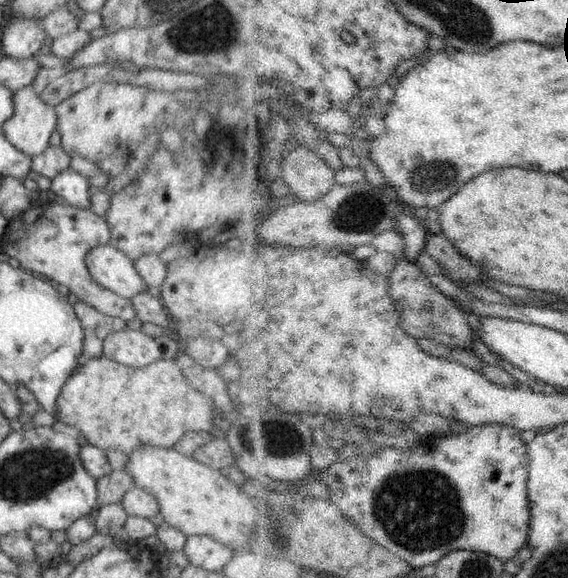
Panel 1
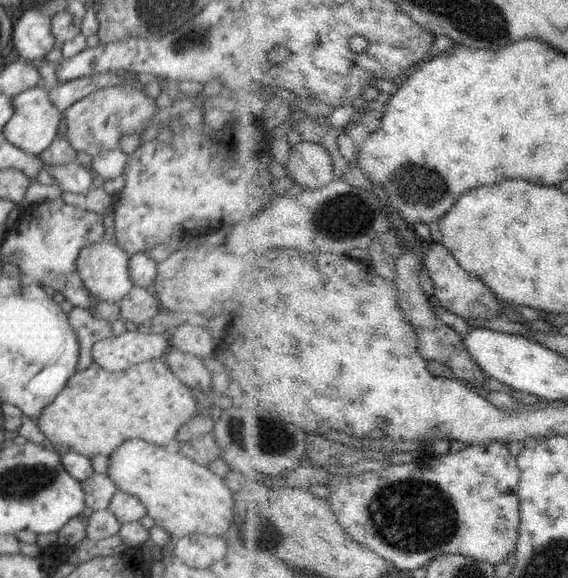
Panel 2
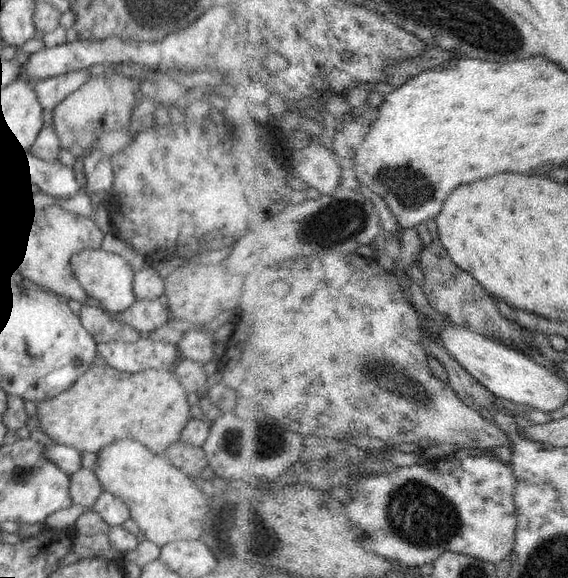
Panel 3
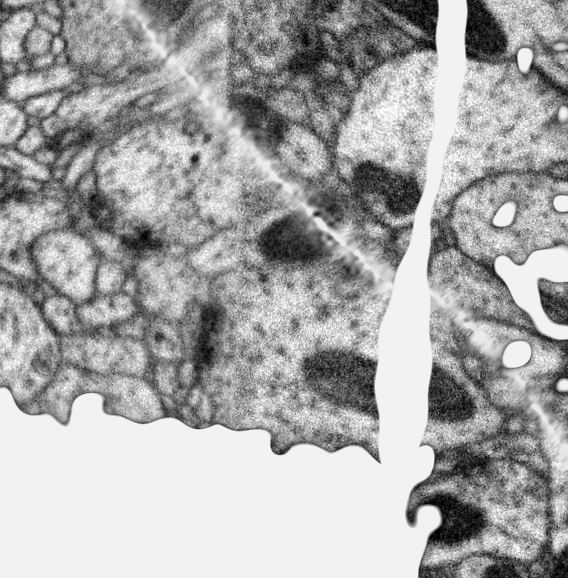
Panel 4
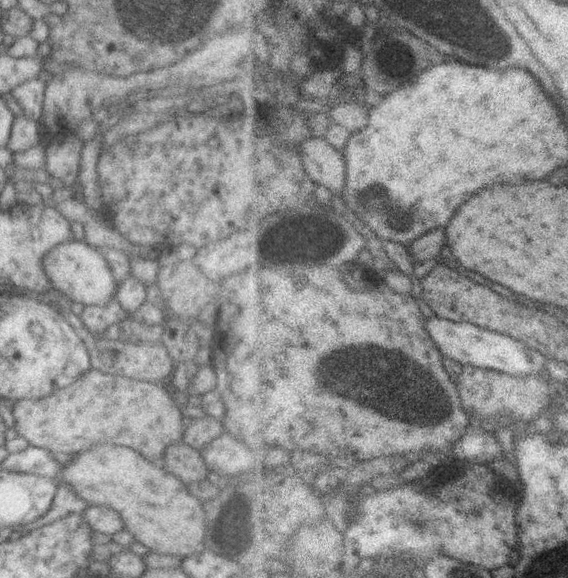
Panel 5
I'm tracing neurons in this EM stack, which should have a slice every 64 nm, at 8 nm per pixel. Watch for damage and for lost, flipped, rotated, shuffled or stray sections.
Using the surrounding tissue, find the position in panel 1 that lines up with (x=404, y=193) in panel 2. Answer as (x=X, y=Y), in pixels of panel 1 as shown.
(x=407, y=191)

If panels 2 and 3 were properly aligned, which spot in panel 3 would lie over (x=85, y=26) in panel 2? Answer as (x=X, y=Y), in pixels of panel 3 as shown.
(x=72, y=15)

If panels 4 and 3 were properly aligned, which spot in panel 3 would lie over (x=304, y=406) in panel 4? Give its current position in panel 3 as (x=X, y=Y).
(x=325, y=393)

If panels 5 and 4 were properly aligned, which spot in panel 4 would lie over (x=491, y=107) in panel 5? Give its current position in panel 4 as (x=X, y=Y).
(x=488, y=102)

